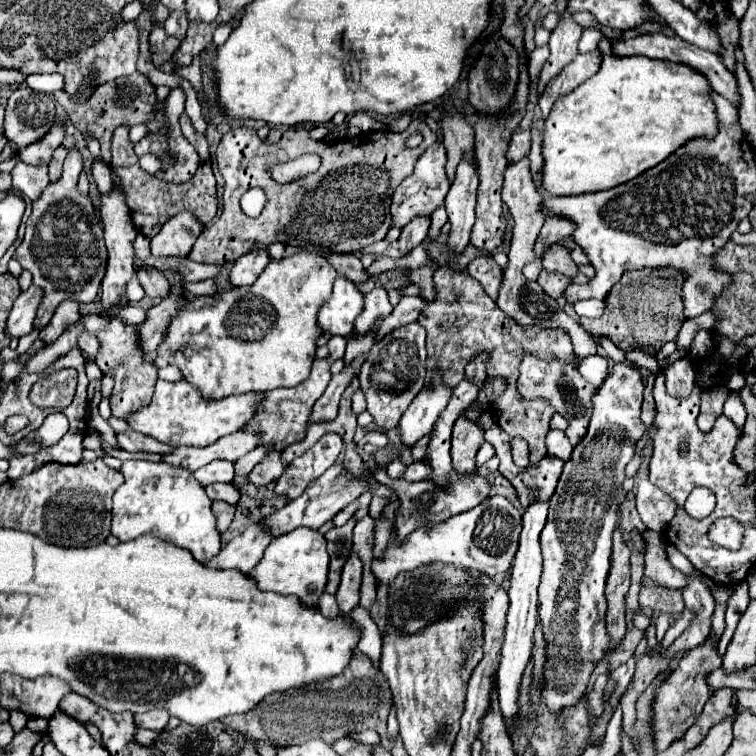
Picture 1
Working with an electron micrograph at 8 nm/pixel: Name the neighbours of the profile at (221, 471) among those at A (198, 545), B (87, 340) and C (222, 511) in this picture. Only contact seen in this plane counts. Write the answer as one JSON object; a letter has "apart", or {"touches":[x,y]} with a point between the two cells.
{"A":{"touches":[197,480]},"B":"apart","C":"apart"}

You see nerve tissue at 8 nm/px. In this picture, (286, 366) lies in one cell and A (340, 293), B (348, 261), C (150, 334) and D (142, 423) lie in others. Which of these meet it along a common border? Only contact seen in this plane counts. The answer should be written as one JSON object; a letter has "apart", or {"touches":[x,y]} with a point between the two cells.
{"A":{"touches":[323,303]},"B":{"touches":[331,265]},"C":{"touches":[169,325]},"D":{"touches":[220,397]}}

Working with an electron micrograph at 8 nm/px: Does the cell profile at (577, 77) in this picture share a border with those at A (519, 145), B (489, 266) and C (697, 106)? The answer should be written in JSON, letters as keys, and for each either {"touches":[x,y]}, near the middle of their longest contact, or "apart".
{"A":"apart","B":"apart","C":{"touches":[570,91]}}

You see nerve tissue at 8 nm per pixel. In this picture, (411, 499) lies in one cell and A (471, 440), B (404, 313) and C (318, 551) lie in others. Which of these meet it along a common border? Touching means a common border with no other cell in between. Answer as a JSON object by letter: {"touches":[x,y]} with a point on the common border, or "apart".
{"A":{"touches":[462,475]},"B":"apart","C":"apart"}

